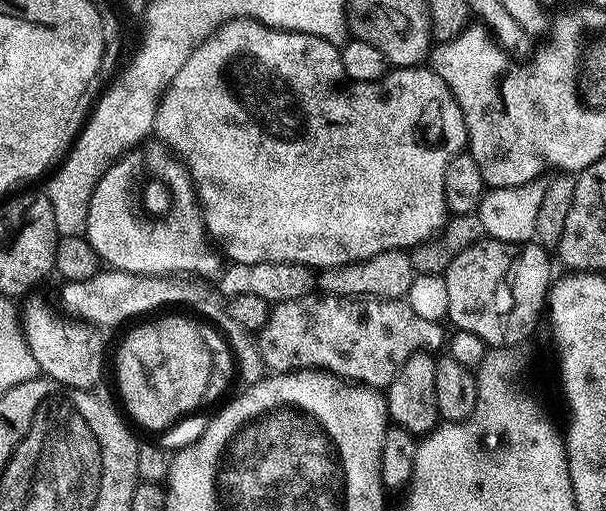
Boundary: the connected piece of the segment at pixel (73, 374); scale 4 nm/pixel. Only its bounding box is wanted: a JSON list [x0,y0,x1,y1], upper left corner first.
[21,298,105,391]

